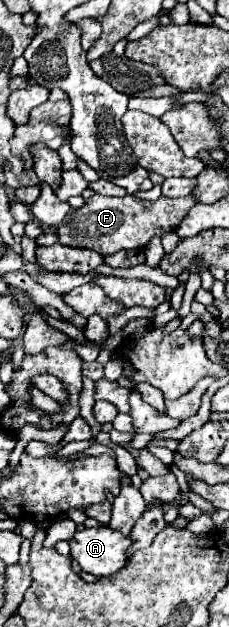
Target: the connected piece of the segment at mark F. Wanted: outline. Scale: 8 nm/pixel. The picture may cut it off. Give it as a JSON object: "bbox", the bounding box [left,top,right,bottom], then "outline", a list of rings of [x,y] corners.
{"bbox":[57,194,195,256],"outline":[[[95,194],[91,196],[83,208],[71,212],[65,222],[57,228],[59,242],[79,248],[93,248],[103,256],[115,254],[119,250],[139,250],[143,248],[151,236],[159,236],[161,230],[175,230],[177,224],[183,220],[185,212],[195,204],[191,196],[185,198],[165,198],[161,196],[153,202],[151,208],[143,208],[133,196],[125,198],[109,198]]]}

